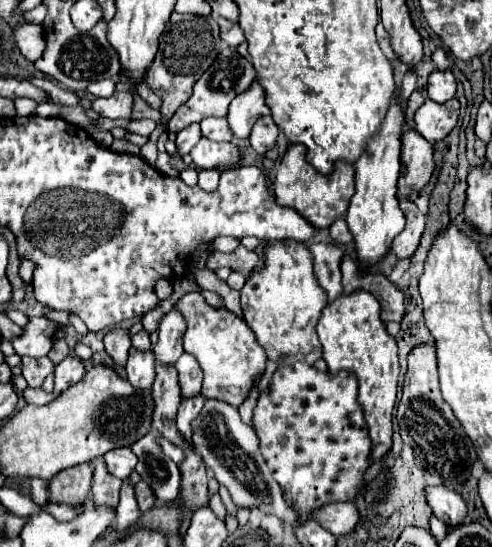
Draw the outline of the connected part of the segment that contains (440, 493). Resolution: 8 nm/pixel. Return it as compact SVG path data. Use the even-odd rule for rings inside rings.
M427 486L427 502L433 514L451 528L463 524L467 516L465 500L457 492L447 490L445 486Z

